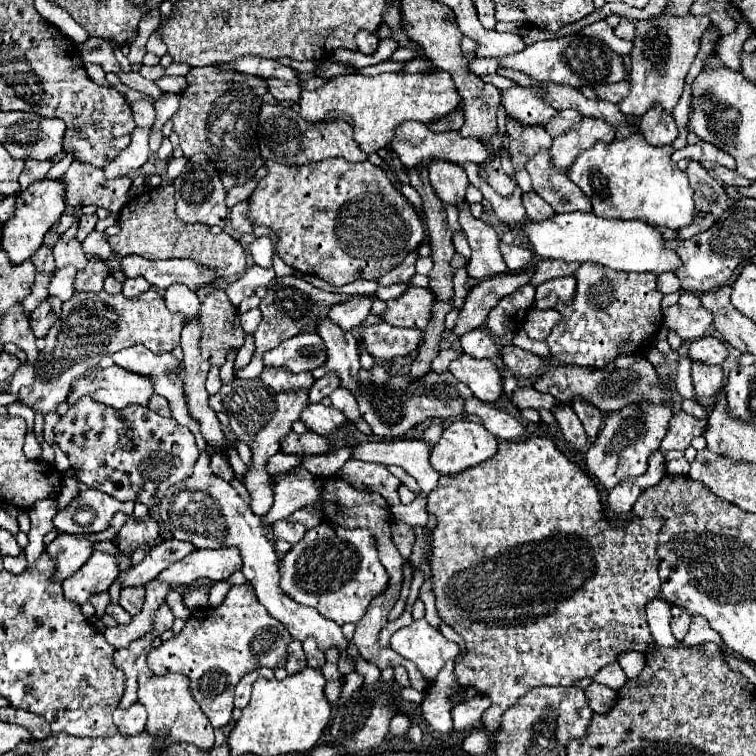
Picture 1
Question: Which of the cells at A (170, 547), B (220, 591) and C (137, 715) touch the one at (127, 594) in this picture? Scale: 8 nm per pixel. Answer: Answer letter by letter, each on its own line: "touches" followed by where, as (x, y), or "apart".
A: touches (132, 586)
B: apart
C: apart

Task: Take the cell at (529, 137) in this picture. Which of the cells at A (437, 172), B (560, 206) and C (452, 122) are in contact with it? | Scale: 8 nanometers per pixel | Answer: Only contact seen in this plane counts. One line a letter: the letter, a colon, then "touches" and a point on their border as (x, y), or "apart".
A: apart
B: touches (534, 155)
C: apart

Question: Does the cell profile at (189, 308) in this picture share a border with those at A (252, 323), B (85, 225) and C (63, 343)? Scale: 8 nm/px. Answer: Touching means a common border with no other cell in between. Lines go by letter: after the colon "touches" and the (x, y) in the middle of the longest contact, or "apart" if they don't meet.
A: apart
B: apart
C: touches (170, 309)

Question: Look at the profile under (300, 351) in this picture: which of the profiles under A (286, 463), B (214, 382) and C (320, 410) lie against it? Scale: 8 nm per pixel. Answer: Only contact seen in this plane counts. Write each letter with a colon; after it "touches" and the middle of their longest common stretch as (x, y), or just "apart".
A: apart
B: apart
C: apart

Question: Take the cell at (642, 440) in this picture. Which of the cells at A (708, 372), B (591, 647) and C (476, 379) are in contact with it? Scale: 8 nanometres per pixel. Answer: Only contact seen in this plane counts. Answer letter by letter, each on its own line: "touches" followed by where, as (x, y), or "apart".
A: apart
B: touches (595, 483)
C: apart

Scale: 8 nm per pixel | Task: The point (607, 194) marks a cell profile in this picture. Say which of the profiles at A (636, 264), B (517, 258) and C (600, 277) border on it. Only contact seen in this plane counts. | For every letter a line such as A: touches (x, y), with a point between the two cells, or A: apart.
A: touches (623, 219)
B: apart
C: apart

